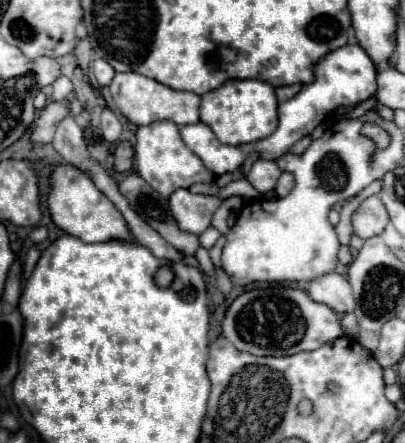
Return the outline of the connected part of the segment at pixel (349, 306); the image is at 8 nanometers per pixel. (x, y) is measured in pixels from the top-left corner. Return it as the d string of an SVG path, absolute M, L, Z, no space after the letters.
M337 272L311 280L305 290L311 292L311 298L315 302L331 306L331 310L335 310L337 314L347 314L355 310L355 298L351 294L351 284L347 282L345 276Z

